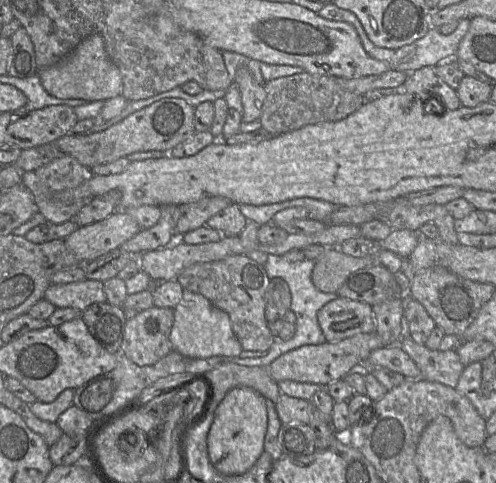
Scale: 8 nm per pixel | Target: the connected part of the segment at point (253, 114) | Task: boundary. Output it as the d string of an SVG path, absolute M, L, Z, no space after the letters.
M241 67L236 71L234 84L238 87L242 100L242 121L259 120L266 92L263 84L256 82L250 71Z

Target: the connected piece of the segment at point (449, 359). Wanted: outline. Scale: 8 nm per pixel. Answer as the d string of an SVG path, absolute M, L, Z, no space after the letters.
M406 333L399 340L399 345L419 368L421 379L456 387L464 369L456 349L431 350L416 343Z

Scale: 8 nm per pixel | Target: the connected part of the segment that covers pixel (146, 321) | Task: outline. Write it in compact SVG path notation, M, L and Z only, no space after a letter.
M153 306L139 311L135 317L126 321L121 351L139 366L155 364L172 351L170 333L173 322L174 311L171 308Z

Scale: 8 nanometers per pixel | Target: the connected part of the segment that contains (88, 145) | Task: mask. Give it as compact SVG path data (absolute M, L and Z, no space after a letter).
M162 98L105 130L82 134L70 133L54 143L63 154L74 157L87 168L108 164L136 152L167 152L196 132L193 125L194 109L181 98Z

